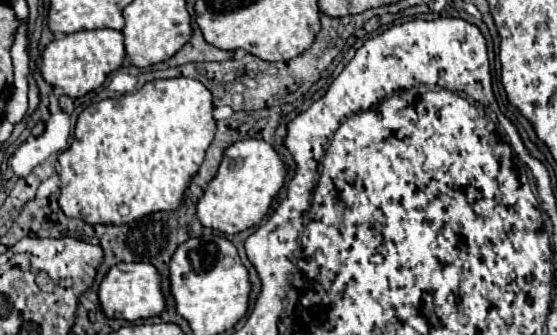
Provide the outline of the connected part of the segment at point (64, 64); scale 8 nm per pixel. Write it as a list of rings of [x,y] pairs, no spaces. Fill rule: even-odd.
[[[94,29],[78,31],[64,37],[56,37],[42,55],[42,77],[52,85],[60,87],[68,97],[82,97],[88,91],[98,89],[110,73],[114,73],[126,57],[124,35],[116,29]]]

